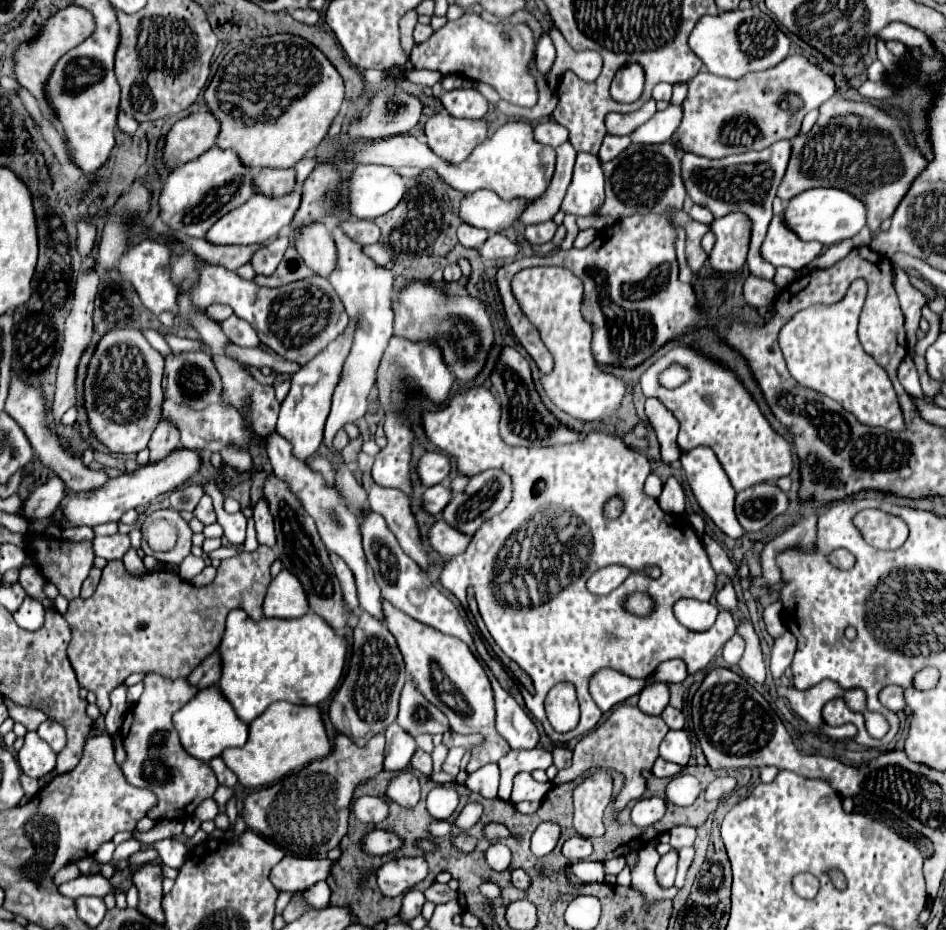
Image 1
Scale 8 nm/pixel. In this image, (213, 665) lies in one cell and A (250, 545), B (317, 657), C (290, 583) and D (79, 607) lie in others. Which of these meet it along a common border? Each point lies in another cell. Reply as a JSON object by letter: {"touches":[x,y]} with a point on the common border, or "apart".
{"A":"apart","B":{"touches":[221,665]},"C":"apart","D":{"touches":[201,662]}}

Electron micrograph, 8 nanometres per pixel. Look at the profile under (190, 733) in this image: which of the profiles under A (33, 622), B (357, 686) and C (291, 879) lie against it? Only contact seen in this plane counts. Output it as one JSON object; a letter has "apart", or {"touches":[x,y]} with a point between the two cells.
{"A":"apart","B":"apart","C":"apart"}

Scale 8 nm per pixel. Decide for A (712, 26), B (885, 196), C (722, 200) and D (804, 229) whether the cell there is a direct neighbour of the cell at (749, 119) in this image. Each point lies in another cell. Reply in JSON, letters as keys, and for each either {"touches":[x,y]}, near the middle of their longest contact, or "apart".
{"A":{"touches":[748,73]},"B":{"touches":[827,100]},"C":{"touches":[735,154]},"D":"apart"}

